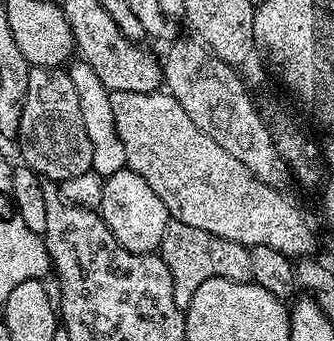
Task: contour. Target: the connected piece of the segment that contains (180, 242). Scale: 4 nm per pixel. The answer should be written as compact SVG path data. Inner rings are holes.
M171 219L170 225L164 230L160 255L168 266L168 274L172 274L172 298L176 298L176 306L180 306L183 310L192 302L192 294L196 294L196 289L212 278L224 278L241 284L252 281L252 258L250 249L245 244L237 244L228 238L220 238L216 234L196 230L196 226L188 226L176 219Z

